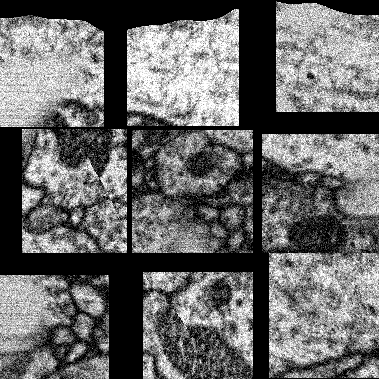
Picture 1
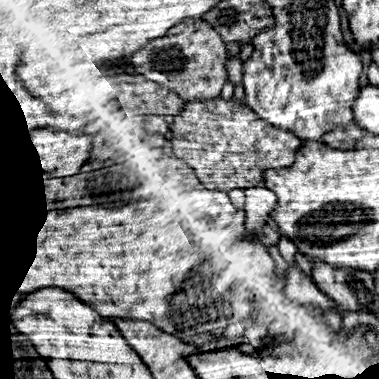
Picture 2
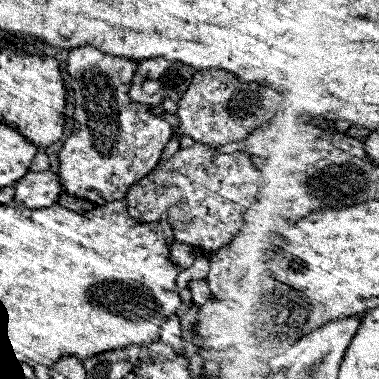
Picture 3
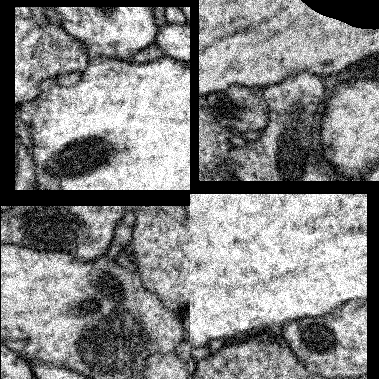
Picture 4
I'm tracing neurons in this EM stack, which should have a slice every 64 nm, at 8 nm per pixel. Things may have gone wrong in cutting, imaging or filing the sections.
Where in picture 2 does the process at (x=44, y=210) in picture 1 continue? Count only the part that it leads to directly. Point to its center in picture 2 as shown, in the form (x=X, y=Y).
(x=345, y=140)

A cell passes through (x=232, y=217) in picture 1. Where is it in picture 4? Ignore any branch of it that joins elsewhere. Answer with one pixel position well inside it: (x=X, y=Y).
(x=123, y=237)

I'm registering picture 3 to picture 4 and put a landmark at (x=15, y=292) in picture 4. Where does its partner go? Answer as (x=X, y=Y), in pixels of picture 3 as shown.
(x=372, y=250)

